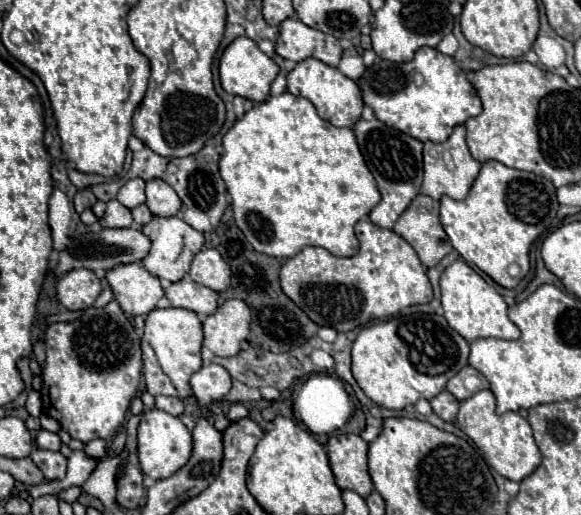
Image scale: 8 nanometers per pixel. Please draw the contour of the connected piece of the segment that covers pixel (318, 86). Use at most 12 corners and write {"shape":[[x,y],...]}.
{"shape":[[305,59],[287,73],[287,91],[309,99],[335,127],[361,119],[357,83]]}

